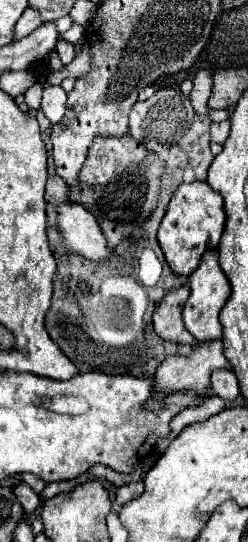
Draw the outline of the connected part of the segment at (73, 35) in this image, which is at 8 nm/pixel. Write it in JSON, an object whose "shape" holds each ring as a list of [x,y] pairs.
{"shape":[[[73,22],[72,27],[65,33],[60,34],[61,39],[75,44],[77,41],[83,38],[85,28]]]}

